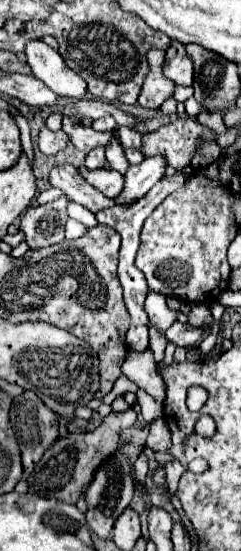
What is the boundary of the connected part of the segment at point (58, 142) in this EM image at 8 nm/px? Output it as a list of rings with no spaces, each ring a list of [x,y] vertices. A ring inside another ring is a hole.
[[[47,126],[41,130],[39,134],[39,150],[43,154],[57,154],[59,150],[63,150],[67,146],[69,138],[63,134],[63,130],[59,132],[51,132]]]

